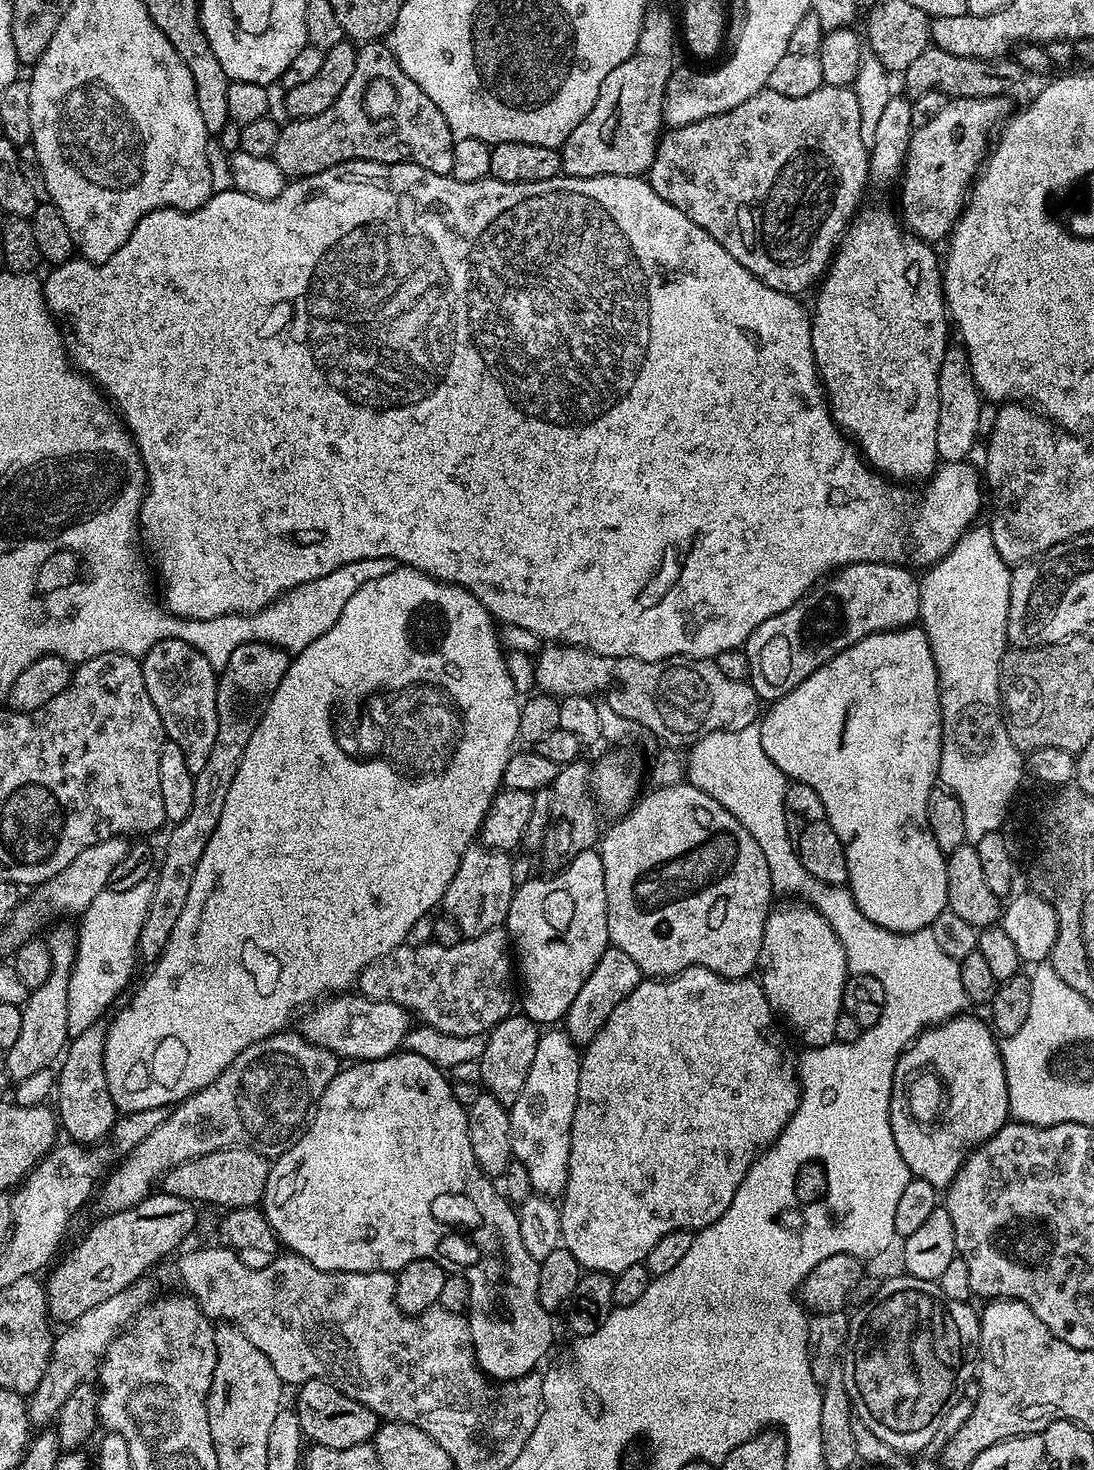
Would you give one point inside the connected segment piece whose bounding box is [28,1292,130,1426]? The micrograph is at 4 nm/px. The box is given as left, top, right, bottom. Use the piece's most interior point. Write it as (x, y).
(75, 1354)

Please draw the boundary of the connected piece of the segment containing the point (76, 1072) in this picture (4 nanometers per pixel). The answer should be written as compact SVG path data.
M103 1019L94 1022L94 1026L82 1030L82 1034L71 1037L66 1051L58 1064L58 1080L60 1076L60 1097L54 1103L55 1111L58 1113L58 1124L61 1129L68 1131L67 1139L80 1146L96 1144L104 1135L113 1131L118 1119L118 1109L110 1098L110 1086L106 1082L106 1070L104 1069L104 1051L106 1050L106 1034L108 1024Z

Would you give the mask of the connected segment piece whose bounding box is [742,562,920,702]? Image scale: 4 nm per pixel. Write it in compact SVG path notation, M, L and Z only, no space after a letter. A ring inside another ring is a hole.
M869 562L867 564L845 564L837 568L827 578L811 588L790 610L782 610L782 614L774 614L774 618L766 618L762 626L758 626L750 634L750 638L742 646L746 658L750 658L750 674L748 680L761 701L771 702L790 694L794 686L798 686L814 670L818 670L830 658L834 658L842 650L854 646L862 638L875 632L891 632L894 628L907 628L917 623L920 615L920 580L912 577L907 567L891 562Z

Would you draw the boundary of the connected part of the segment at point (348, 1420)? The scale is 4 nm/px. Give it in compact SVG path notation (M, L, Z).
M307 1380L296 1392L296 1420L309 1436L312 1444L330 1446L334 1450L346 1450L350 1446L367 1444L376 1435L378 1417L362 1402L340 1392L327 1380Z

